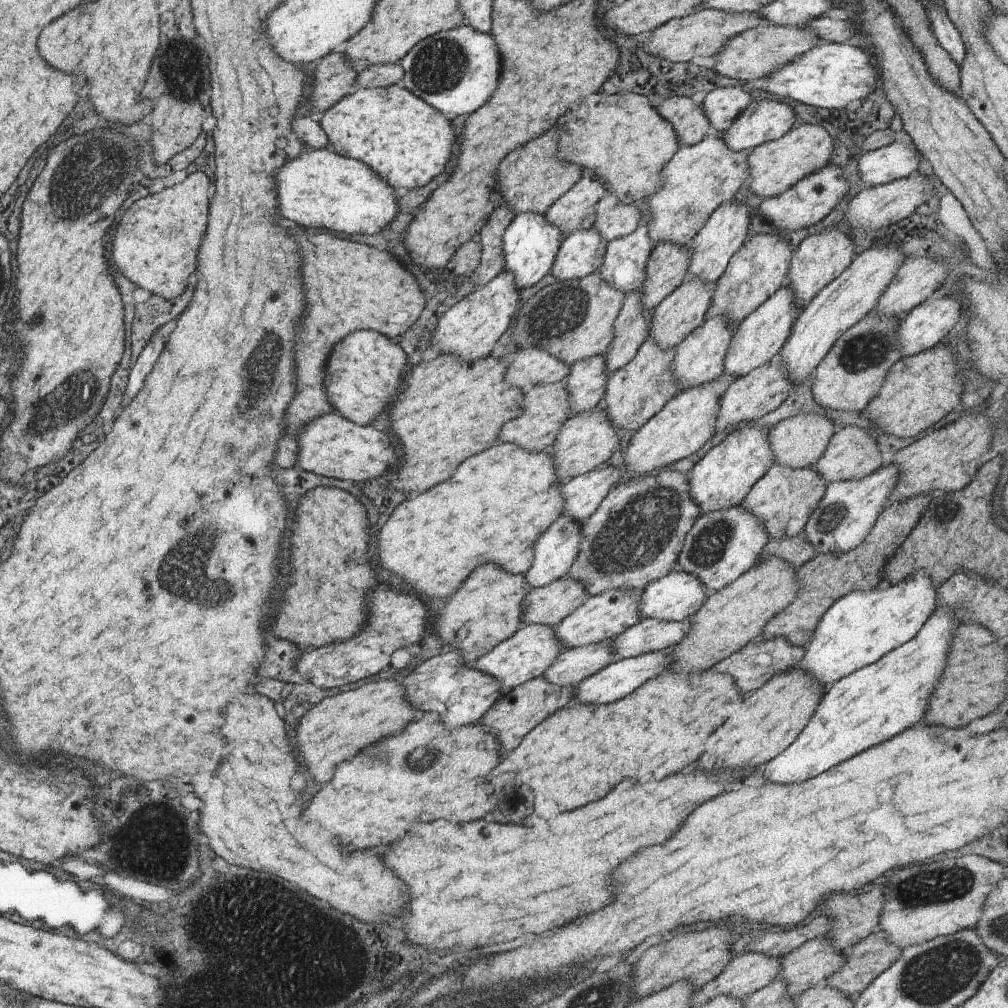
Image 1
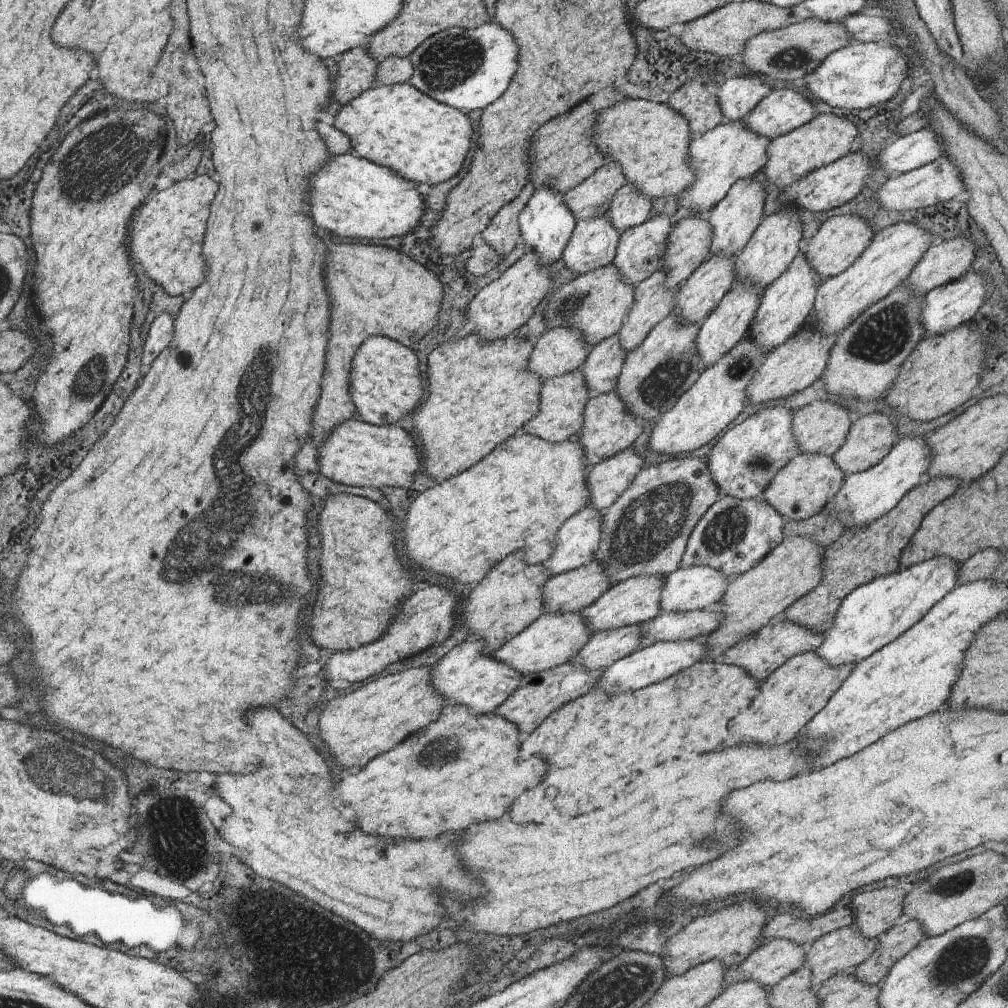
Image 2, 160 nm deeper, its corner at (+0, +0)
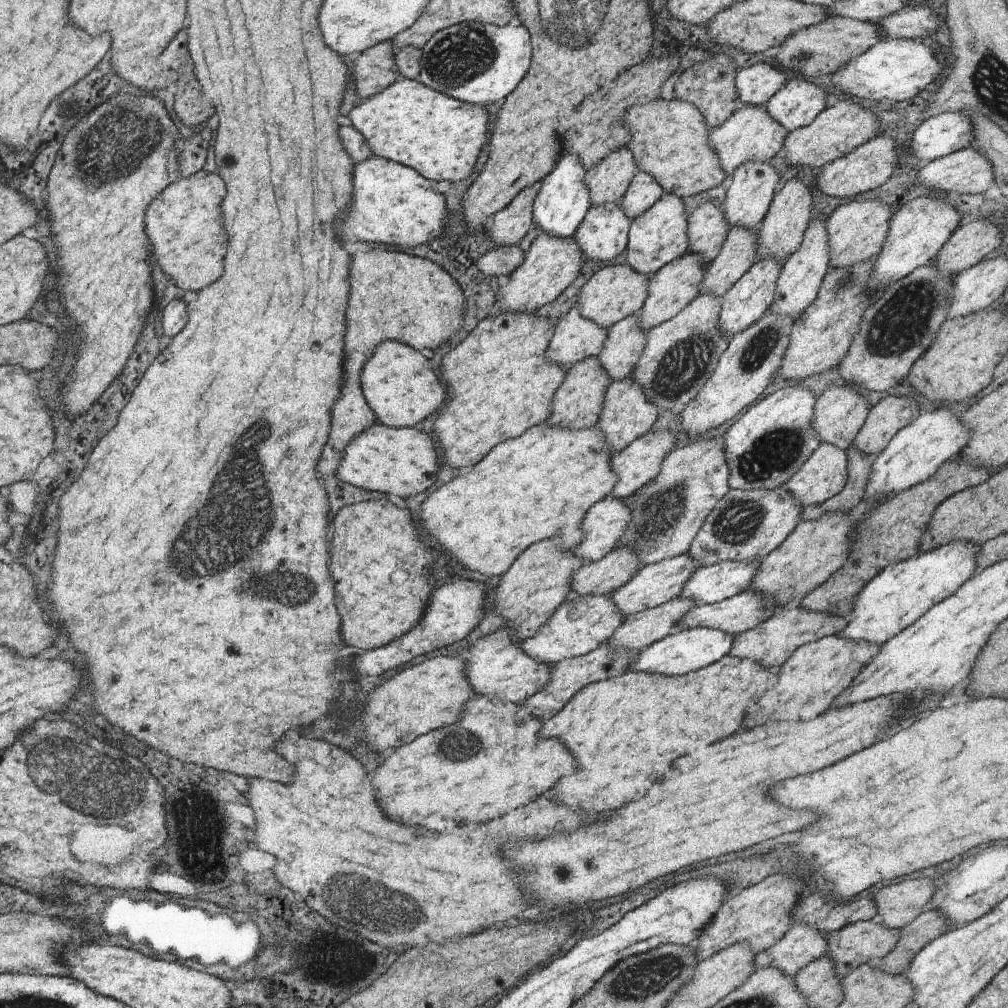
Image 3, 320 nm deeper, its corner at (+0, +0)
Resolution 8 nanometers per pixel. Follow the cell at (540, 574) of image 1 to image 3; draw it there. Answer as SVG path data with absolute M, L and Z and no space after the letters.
M608 495L593 504L592 508L589 508L584 515L581 520L581 527L585 532L585 538L573 550L584 562L600 560L619 546L621 536L627 531L631 521L631 508L625 500Z

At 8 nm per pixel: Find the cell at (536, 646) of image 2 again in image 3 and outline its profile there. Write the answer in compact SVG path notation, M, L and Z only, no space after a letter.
M612 594L573 595L564 601L543 627L522 642L523 651L533 659L549 664L579 657L606 644L625 618L613 603Z

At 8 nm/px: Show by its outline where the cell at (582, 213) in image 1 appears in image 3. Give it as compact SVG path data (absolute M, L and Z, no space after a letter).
M628 146L611 152L590 167L585 174L585 183L591 206L620 201L638 170L638 163Z

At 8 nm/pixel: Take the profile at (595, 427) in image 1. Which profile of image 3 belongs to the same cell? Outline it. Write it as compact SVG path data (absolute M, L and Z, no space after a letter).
M628 376L619 381L612 381L607 388L604 406L596 427L602 429L612 454L624 450L633 440L645 435L658 420L660 408L651 403L644 394L640 383Z

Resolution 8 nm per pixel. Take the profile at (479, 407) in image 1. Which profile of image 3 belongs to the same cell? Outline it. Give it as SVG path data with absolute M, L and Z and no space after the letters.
M502 312L488 316L442 358L445 382L449 384L449 404L444 405L433 430L442 442L444 462L452 468L468 470L468 466L478 464L494 446L523 435L528 428L543 423L551 415L555 392L568 371L547 357L549 342L560 320L538 316L536 312Z

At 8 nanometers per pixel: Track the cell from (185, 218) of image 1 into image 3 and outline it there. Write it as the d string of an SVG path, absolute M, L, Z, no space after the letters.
M202 172L189 177L181 177L171 184L147 207L148 238L152 241L153 256L168 278L173 278L177 286L184 290L202 290L216 282L224 272L224 256L228 250L228 234L222 226L222 200L226 198L226 184L216 174Z

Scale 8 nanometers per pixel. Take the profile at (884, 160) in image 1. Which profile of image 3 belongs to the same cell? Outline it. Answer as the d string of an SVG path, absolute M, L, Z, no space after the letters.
M959 112L940 113L939 115L930 117L925 120L914 132L912 141L906 146L910 146L908 150L913 152L918 158L925 160L926 164L934 159L949 155L957 150L964 149L974 140L975 124L966 114Z

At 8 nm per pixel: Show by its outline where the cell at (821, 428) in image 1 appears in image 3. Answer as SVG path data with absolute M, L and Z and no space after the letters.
M852 385L831 386L817 398L814 407L813 429L816 429L822 443L835 444L838 448L846 450L853 444L871 408L868 399L854 390Z

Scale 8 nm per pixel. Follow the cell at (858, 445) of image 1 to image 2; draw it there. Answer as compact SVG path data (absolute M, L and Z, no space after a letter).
M871 412L852 423L844 444L833 454L846 476L862 472L880 462L898 439L896 417Z

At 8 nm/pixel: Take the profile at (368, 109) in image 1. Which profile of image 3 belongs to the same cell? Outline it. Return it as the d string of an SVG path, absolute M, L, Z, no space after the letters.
M399 78L382 92L363 100L350 112L350 120L368 138L374 156L408 165L434 182L466 180L488 136L488 112L484 105L464 102L415 79Z

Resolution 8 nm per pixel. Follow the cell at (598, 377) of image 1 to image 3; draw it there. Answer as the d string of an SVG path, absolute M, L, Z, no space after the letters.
M636 312L609 328L599 359L614 381L630 376L644 350L647 333L640 326L639 316Z

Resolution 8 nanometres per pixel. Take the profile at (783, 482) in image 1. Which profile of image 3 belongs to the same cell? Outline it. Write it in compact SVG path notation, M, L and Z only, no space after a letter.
M820 443L816 452L804 461L800 470L791 476L784 487L794 499L798 499L803 504L805 509L818 509L818 505L822 505L823 502L844 490L849 479L848 459L844 449L838 448L835 444Z

